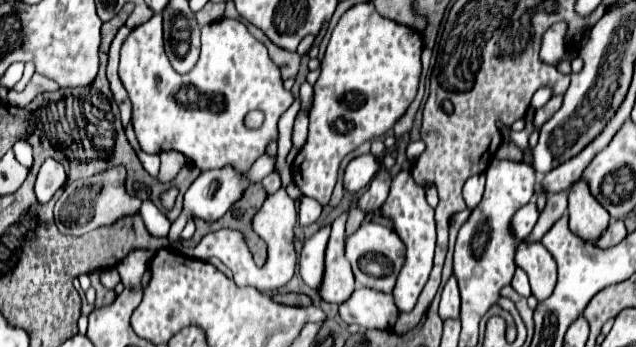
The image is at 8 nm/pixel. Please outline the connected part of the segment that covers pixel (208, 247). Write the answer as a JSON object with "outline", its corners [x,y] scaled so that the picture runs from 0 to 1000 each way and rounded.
{"outline":[[[448,542],[436,548],[432,559],[420,565],[420,576],[414,582],[414,594],[404,605],[404,617],[398,622],[395,634],[395,657],[398,669],[407,680],[407,686],[420,697],[423,709],[423,744],[420,744],[420,761],[414,772],[401,767],[398,755],[398,732],[388,709],[388,692],[385,692],[385,674],[376,669],[376,663],[360,663],[360,657],[351,657],[351,663],[341,663],[341,669],[332,669],[325,674],[303,720],[294,720],[285,709],[283,695],[274,697],[267,706],[267,715],[275,715],[300,744],[313,744],[313,749],[329,749],[329,744],[344,744],[351,761],[357,761],[357,772],[366,784],[366,807],[373,824],[398,824],[410,841],[423,841],[423,836],[436,836],[442,824],[448,824],[464,778],[467,778],[467,726],[464,726],[464,646],[467,646],[467,599],[464,599],[464,576],[454,571],[454,559],[448,553]]]}

